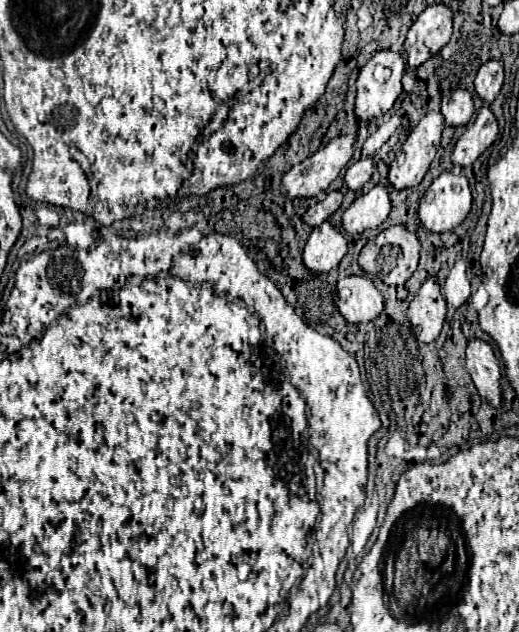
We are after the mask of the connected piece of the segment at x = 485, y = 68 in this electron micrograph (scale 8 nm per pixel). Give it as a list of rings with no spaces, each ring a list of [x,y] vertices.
[[[501,60],[485,62],[477,72],[477,94],[483,102],[493,102],[503,86],[503,64]]]

